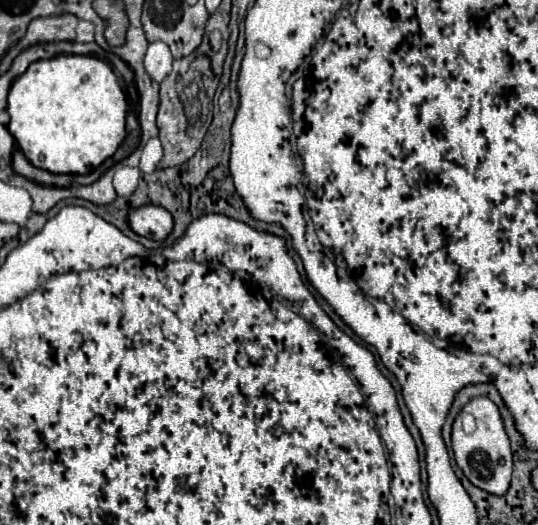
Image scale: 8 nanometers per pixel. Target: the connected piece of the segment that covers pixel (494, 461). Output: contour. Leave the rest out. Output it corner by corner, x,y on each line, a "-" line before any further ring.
474,398
470,400
462,412
468,412
476,418
476,430
472,434
466,434
462,430
462,416
456,416
452,426
452,450
456,456
456,464
462,468
464,476
480,490
486,490
496,496
504,496
504,492
510,488
510,476
512,476
512,452
510,452
510,440
504,432
504,424
500,418
500,412
496,404
488,398

